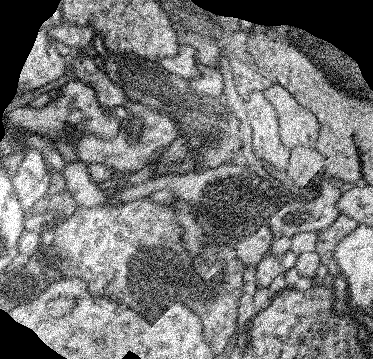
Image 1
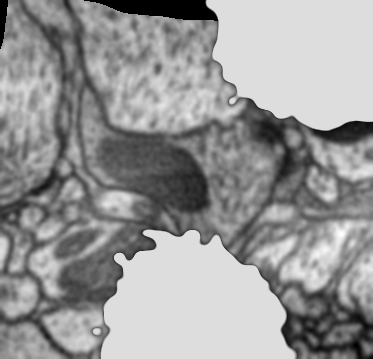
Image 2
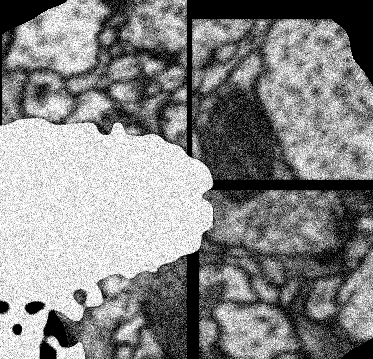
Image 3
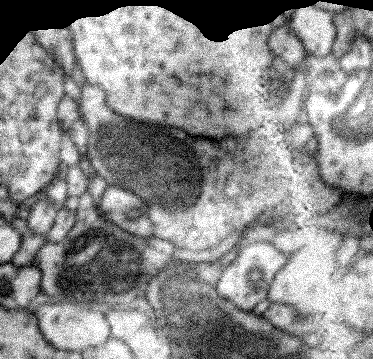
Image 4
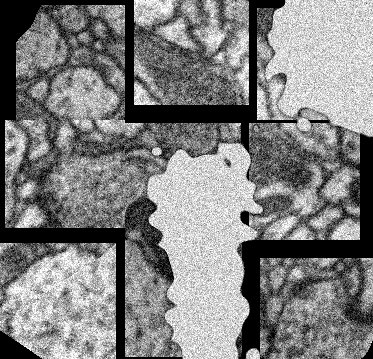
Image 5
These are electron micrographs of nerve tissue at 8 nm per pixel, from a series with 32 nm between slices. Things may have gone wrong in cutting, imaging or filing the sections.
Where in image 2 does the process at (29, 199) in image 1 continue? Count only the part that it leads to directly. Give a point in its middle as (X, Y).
(323, 185)

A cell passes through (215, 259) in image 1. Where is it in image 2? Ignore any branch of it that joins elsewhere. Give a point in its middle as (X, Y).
(133, 206)

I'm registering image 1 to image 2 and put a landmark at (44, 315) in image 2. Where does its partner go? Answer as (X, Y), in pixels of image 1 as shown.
(351, 180)

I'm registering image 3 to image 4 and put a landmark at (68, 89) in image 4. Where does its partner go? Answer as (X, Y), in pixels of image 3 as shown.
(242, 40)

